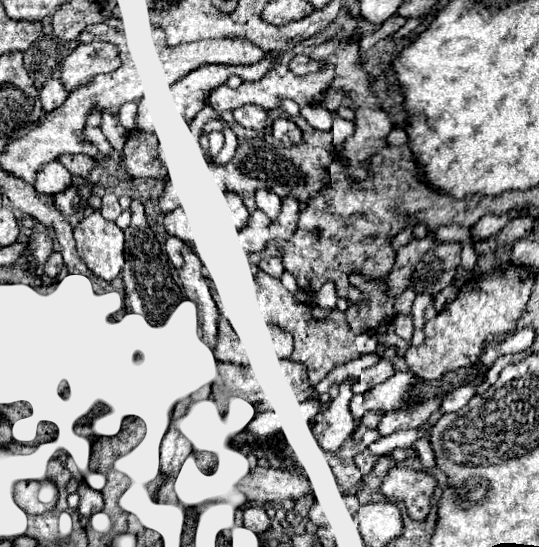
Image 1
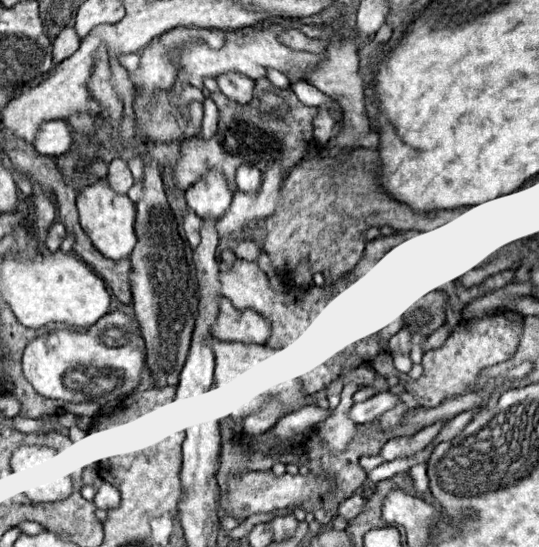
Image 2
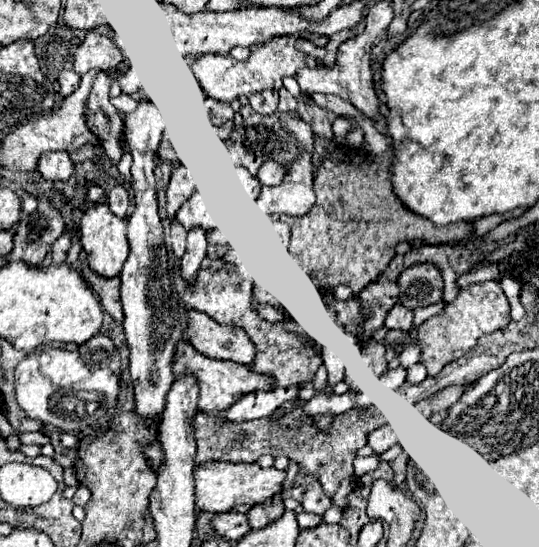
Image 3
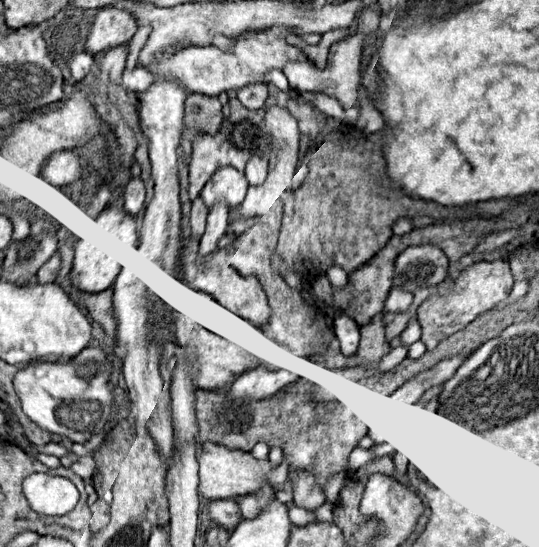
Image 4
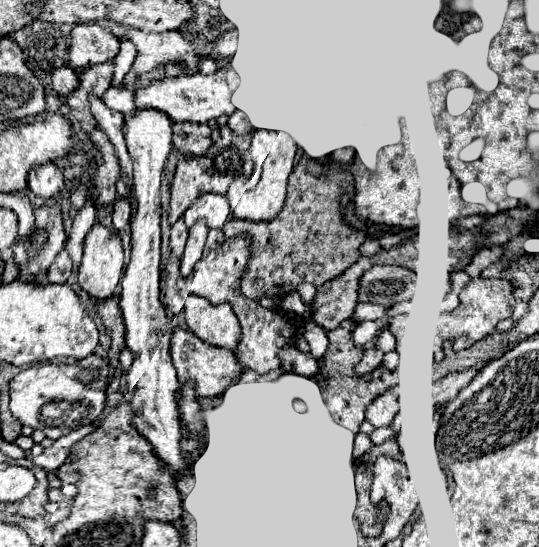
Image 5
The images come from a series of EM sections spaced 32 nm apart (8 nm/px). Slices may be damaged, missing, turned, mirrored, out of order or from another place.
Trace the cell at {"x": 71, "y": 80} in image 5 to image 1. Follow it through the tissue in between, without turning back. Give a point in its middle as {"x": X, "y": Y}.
{"x": 53, "y": 95}

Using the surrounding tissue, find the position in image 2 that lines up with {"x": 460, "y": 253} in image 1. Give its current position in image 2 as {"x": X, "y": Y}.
{"x": 447, "y": 299}

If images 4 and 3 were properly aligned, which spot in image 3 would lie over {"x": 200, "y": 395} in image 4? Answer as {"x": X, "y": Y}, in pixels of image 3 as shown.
{"x": 198, "y": 417}

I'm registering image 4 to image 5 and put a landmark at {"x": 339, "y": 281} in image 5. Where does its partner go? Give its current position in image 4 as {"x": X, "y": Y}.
{"x": 371, "y": 266}

